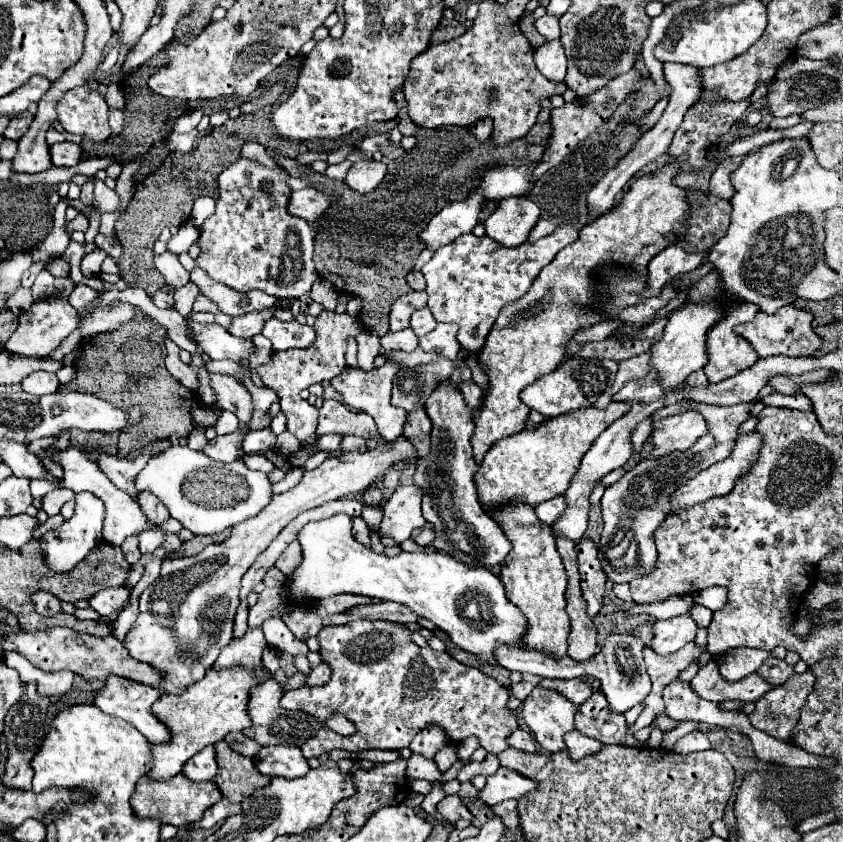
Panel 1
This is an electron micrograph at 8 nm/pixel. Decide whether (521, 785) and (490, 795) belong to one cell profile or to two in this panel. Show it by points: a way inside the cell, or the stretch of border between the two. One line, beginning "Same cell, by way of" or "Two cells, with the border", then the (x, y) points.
Same cell, by way of (497, 785)

